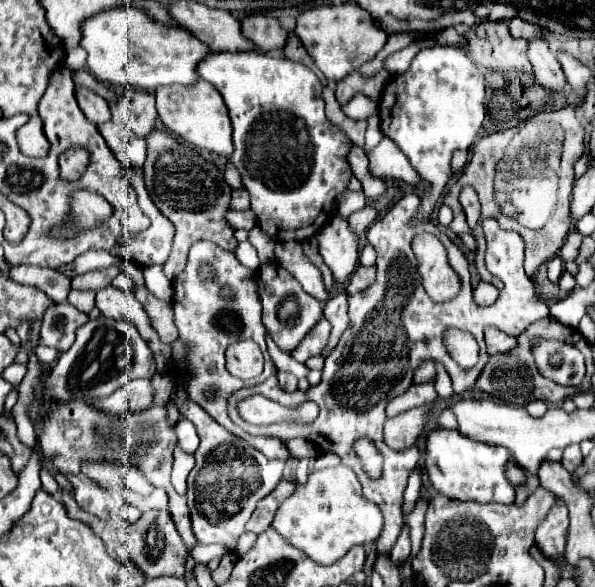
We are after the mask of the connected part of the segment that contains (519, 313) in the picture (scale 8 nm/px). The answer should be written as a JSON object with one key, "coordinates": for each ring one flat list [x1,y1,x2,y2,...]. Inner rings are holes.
{"coordinates":[[410,193,406,197,402,197,382,219,374,221,368,231,366,231,366,239,368,243,372,243,378,251,378,259,376,259,376,281,374,285,370,285,368,289,348,295,348,315,350,315,350,325,344,331,340,343,336,345,336,349,330,353,330,357,324,361,324,371,322,371,322,381,314,387,310,387,308,391,282,391,278,387,278,379,276,375,266,379,260,385,248,387,248,389,240,389,234,391,228,399,228,414,230,419,247,433,253,436,275,437,280,441,290,441,294,437,304,437,308,441,314,441,318,447,324,449,324,441,330,443,330,451,336,453,344,465,348,465,362,489,366,499,374,501,384,517,386,517,386,529,382,533,382,537,376,541,376,553,378,555,390,555,400,531,402,531,402,499,404,499,404,489,406,489,406,481,408,481,408,473,418,465,420,459,420,449,418,447,406,447,402,451,394,451,384,443,382,437,382,429,384,429,384,421,386,417,386,405,406,393,410,389,410,385,414,385,412,377,414,377,414,369,422,363,422,361,440,361,452,383,454,383,454,391,458,395,466,393,478,379,478,375,482,373,484,365,488,363,488,353,486,353,486,345,484,345,484,329,486,327,496,327,500,331,504,331,506,335,518,337,522,331,526,331,526,327,542,317,548,317,548,305,544,301,538,301,534,295,534,284,526,275,522,264,524,262,524,241,516,231,504,231,498,227,496,219,486,219,484,221,484,237,486,237,486,269,502,279,504,284,500,291,498,299,494,305,490,307,478,307,472,299,472,287,470,287,470,273,468,273,468,259,464,257,464,253,458,249,458,245,454,245,430,219,422,221,418,225,412,223,414,215,418,213,420,207,420,197,416,193],[418,231,428,231,432,235,436,235,442,245,448,251,448,263,450,267,456,271,456,275,460,277,460,293,446,303,434,303,432,299,428,299,424,287,420,285,420,277,416,271,416,259,410,247,412,237],[448,327,456,327,462,331,468,331,476,337,478,345,482,347,482,359,478,361,478,365,470,371,464,371,446,351,444,343,442,343,442,333],[250,395,264,395,272,401,284,403,288,407,292,405,300,405,304,401,314,401,320,407,320,415,312,425,270,425,270,426,255,426,246,423,237,411,238,401,250,397],[358,437,372,437,380,449,380,453,384,455,384,475,378,481,372,481,364,475,364,471,360,469,360,461,354,455,352,449,352,441]]}

